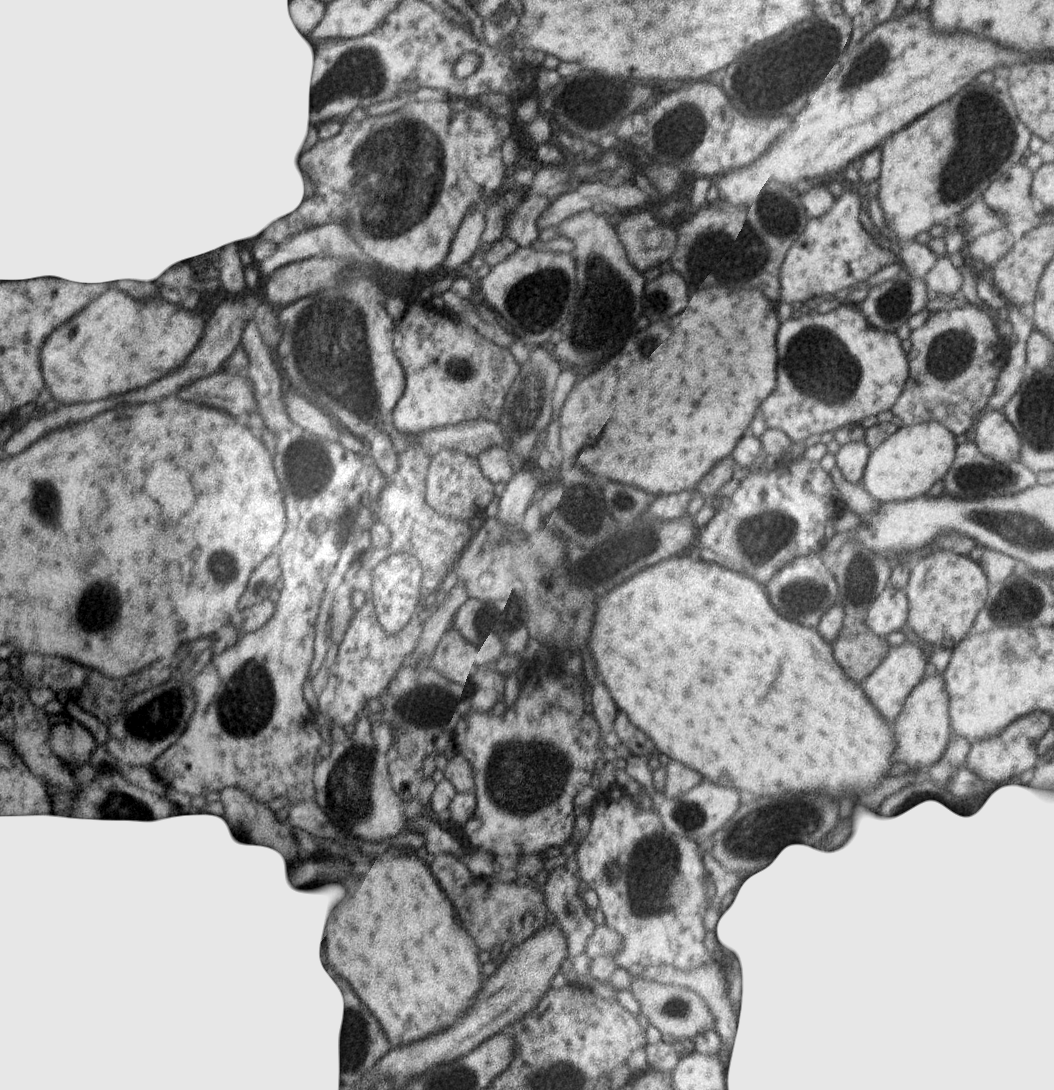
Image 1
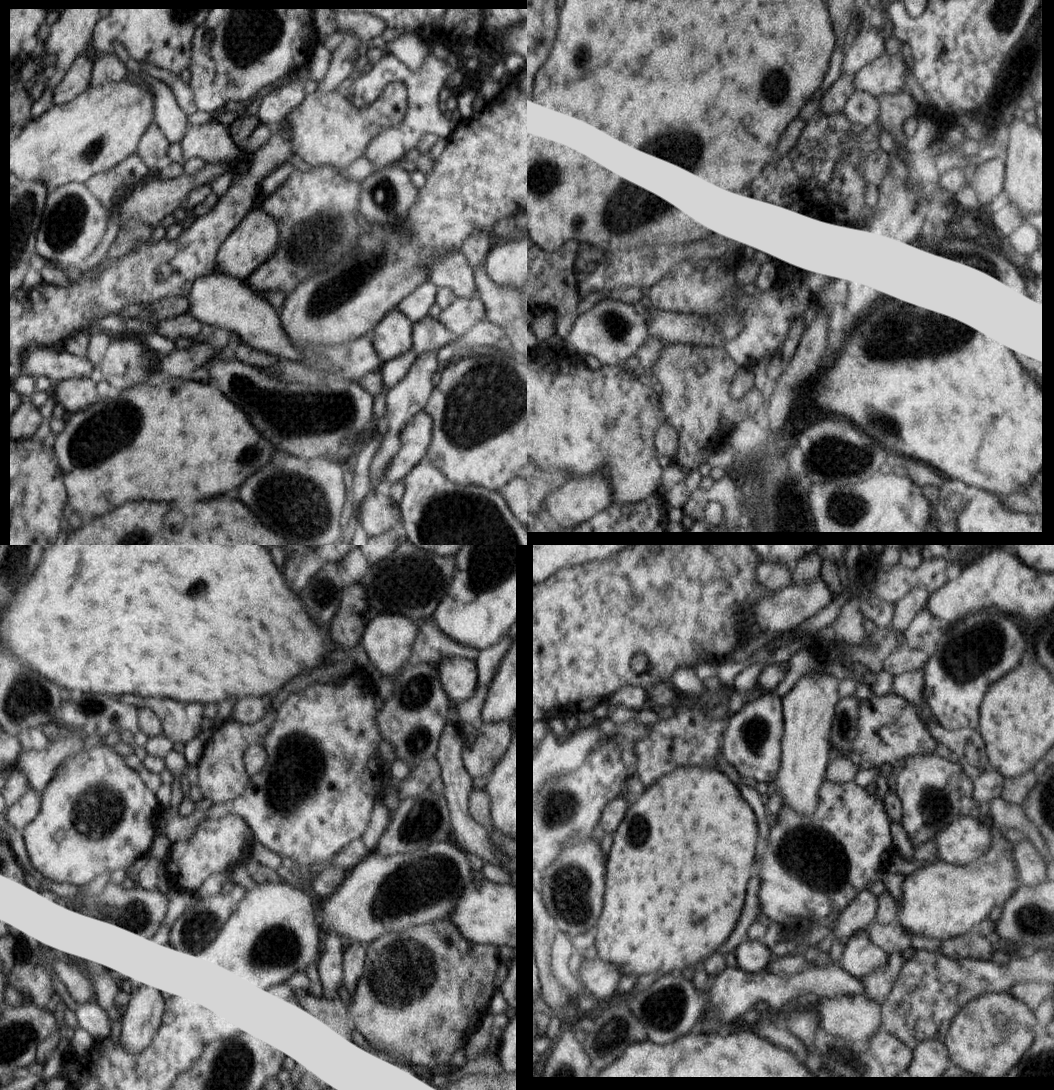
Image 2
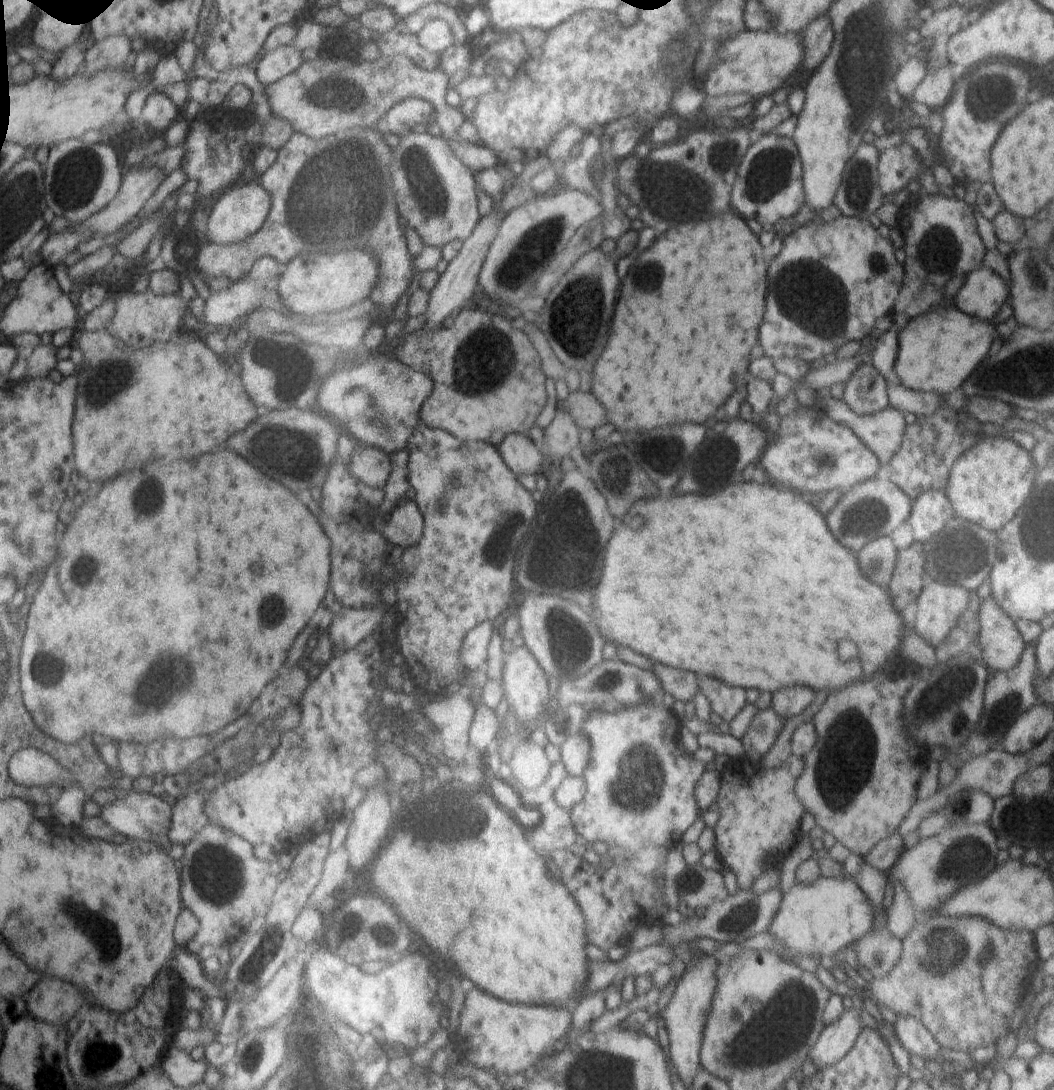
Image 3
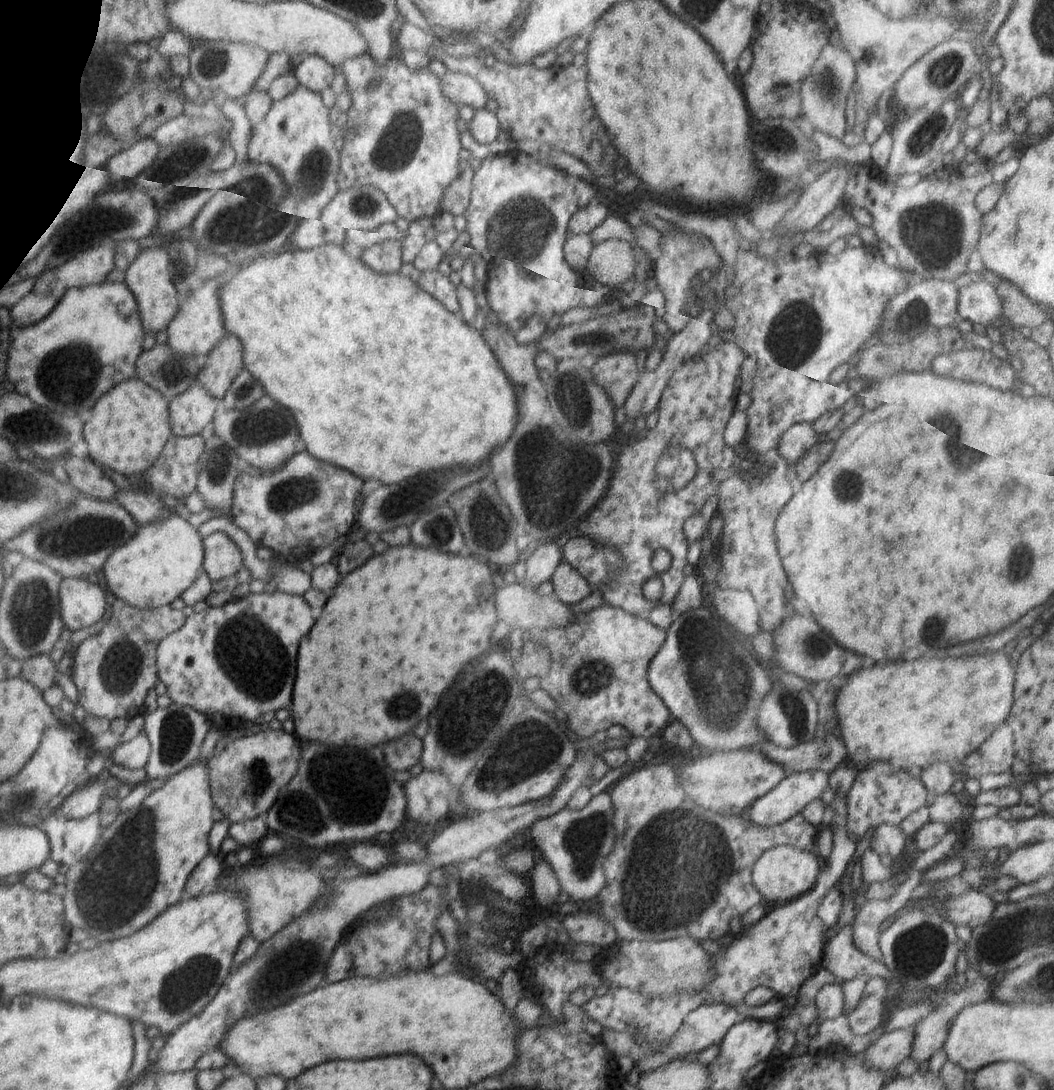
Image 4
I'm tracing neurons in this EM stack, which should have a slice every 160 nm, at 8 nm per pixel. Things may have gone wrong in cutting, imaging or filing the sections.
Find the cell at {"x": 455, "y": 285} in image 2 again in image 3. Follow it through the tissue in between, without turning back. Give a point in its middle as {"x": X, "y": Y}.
{"x": 436, "y": 193}

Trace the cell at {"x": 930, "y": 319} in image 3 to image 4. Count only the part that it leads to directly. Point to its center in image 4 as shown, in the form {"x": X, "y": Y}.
{"x": 162, "y": 558}

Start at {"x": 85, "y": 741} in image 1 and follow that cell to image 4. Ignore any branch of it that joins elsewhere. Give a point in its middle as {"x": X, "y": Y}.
{"x": 978, "y": 301}

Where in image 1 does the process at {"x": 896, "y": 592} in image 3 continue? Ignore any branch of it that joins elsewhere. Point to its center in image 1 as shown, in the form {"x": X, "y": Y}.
{"x": 858, "y": 651}

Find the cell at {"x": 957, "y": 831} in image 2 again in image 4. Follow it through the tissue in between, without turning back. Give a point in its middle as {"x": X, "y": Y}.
{"x": 82, "y": 603}

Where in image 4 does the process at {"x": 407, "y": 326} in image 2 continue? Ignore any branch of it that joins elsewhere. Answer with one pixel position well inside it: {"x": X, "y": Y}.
{"x": 674, "y": 867}

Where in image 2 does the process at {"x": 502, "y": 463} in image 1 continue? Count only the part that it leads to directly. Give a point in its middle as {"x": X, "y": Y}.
{"x": 525, "y": 496}

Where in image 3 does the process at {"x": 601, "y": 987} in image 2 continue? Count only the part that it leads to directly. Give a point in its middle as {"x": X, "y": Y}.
{"x": 590, "y": 414}

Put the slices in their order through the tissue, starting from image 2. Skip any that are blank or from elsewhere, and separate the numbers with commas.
2, 3, 4, 1

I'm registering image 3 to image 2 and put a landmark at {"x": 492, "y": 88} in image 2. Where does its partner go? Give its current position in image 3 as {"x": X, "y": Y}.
{"x": 501, "y": 46}

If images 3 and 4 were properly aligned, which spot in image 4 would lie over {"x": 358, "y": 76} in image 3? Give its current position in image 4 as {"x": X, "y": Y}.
{"x": 630, "y": 984}

